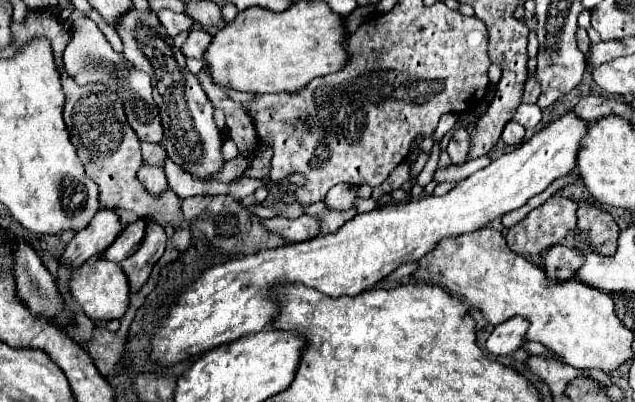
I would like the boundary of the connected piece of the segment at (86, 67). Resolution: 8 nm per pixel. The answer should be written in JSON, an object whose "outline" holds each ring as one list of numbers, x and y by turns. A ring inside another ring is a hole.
{"outline":[[88,17,76,19,72,23,72,29,74,29,74,37,64,51,66,73,70,77,74,77,78,85,102,81,104,85,108,85,108,89,114,89,114,91,118,89,118,95,124,99,128,123,136,131,138,139,148,141,148,143,160,143,162,137,164,137,164,129,162,129,162,123,160,123,156,103,152,99,152,83,150,83,148,75,142,73,142,71,136,71,136,69,128,69,128,63,124,61,124,55,118,55,118,53,112,51,108,39,104,37,104,33,96,27,96,23,92,19,88,19]]}

